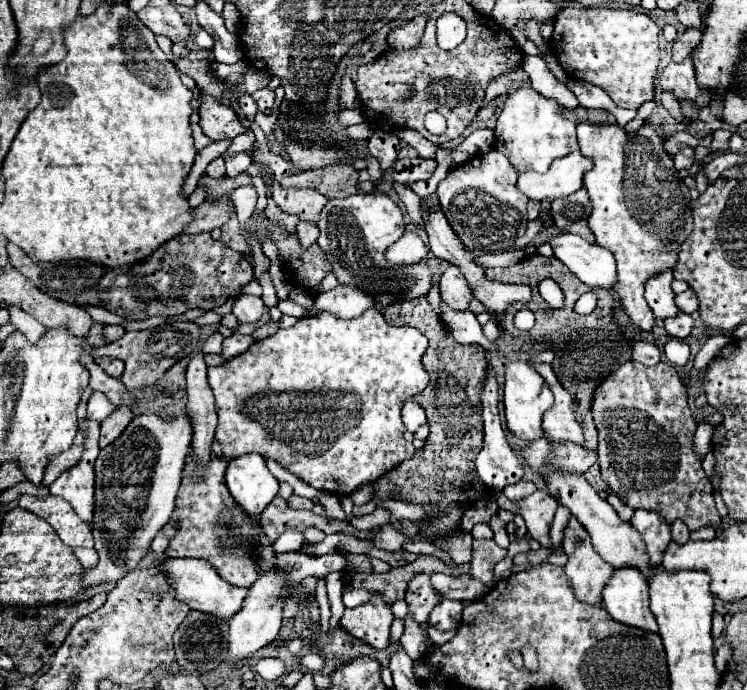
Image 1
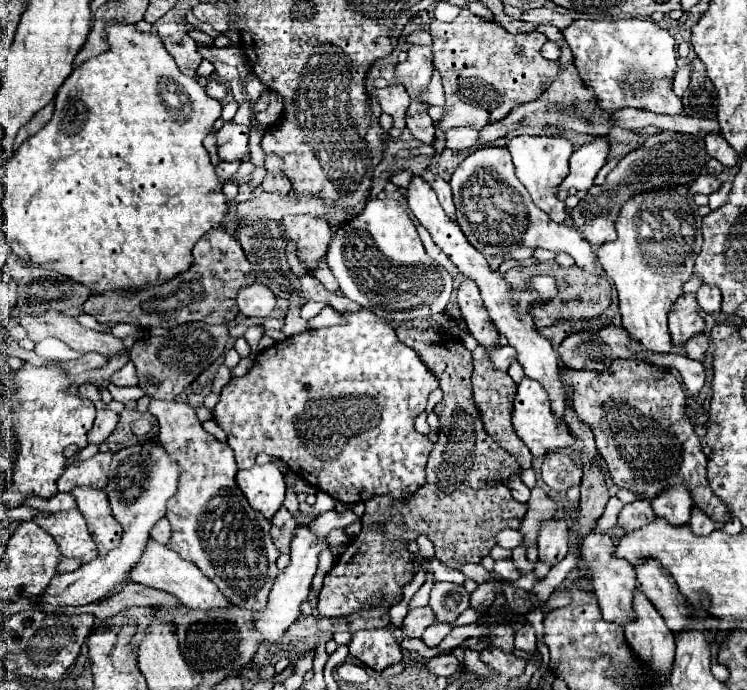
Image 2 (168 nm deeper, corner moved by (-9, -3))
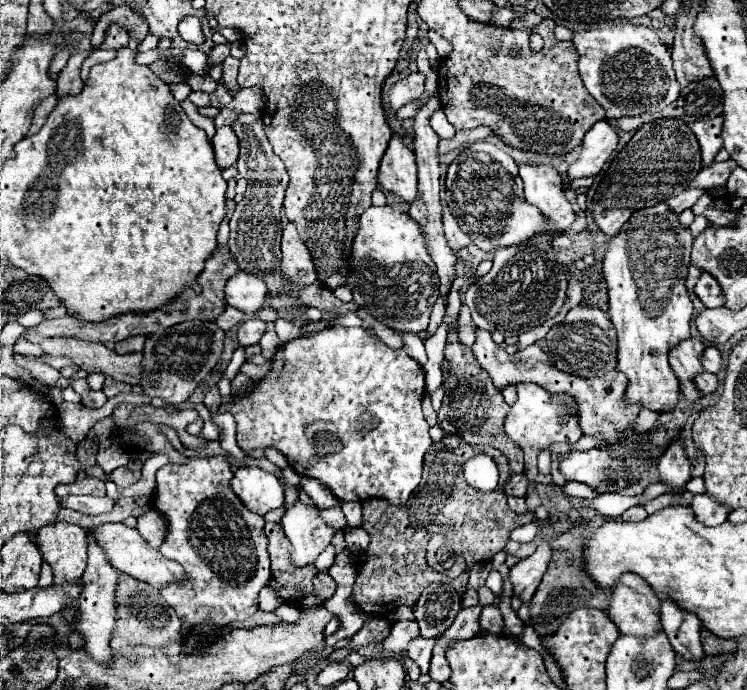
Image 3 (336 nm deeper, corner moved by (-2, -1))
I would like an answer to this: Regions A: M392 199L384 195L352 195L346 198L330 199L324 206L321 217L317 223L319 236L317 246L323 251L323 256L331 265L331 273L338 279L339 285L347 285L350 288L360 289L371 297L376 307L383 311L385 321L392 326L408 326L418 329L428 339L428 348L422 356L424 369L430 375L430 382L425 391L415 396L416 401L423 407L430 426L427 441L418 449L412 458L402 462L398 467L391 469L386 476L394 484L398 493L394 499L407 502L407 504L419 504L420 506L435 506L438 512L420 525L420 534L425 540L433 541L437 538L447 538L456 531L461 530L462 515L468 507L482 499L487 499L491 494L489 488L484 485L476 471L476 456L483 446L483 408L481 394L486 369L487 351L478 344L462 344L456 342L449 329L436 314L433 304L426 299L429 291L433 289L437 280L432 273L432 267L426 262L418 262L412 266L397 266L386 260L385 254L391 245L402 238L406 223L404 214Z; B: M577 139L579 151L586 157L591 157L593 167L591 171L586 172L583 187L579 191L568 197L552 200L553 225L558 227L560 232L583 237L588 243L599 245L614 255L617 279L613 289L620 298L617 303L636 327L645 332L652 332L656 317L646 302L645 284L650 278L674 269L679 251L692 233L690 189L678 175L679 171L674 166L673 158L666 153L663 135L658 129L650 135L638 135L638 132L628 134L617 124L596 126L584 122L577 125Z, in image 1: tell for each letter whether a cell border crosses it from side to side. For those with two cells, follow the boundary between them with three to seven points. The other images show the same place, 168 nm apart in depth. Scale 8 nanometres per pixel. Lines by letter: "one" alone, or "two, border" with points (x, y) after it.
A: two, border (425, 297), (393, 302), (384, 311)
B: two, border (583, 186), (591, 202), (591, 213), (587, 219), (587, 225), (594, 235), (595, 243)

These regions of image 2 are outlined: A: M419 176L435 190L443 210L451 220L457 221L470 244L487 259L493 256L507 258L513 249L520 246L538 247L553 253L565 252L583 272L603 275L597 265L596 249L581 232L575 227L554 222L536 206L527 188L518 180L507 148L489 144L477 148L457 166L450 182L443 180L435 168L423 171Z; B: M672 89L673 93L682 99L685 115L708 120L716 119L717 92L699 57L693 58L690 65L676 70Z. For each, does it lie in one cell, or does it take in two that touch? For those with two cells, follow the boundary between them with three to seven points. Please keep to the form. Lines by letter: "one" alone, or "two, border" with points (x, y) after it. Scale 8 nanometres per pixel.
A: two, border (450, 182), (451, 198), (455, 208), (456, 220)
B: two, border (690, 65), (689, 83), (682, 98)

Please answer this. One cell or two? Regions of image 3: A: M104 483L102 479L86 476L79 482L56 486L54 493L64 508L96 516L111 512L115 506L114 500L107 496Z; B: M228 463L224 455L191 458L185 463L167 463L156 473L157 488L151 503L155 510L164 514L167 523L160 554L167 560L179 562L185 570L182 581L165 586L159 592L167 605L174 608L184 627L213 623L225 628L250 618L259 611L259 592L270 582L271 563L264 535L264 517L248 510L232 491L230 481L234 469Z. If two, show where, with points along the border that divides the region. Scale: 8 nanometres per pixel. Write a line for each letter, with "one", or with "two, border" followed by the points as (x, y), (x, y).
A: two, border (106, 496), (71, 494), (60, 500)
B: one

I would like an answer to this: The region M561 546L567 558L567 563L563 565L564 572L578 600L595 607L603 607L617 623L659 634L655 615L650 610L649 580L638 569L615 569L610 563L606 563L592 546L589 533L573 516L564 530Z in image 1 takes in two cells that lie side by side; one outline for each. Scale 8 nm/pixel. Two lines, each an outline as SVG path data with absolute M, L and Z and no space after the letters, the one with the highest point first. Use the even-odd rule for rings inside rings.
M570 517L564 530L561 546L567 558L567 563L563 565L564 572L567 575L567 580L570 581L576 598L586 604L603 607L603 592L608 580L614 575L615 567L612 567L610 563L606 563L604 558L596 553L589 533L576 517Z
M615 569L604 589L602 603L617 623L659 634L650 610L649 580L638 569Z

